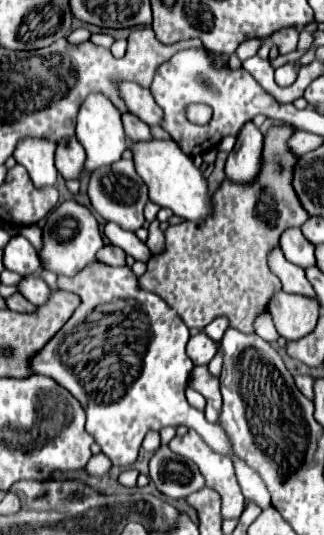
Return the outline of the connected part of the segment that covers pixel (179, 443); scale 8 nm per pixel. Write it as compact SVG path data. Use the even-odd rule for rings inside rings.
M188 429L184 437L174 437L168 447L176 451L178 455L192 459L198 465L200 473L204 475L206 485L220 493L224 519L242 515L244 495L238 485L230 455L216 453L212 447L208 447L208 443L194 429Z

